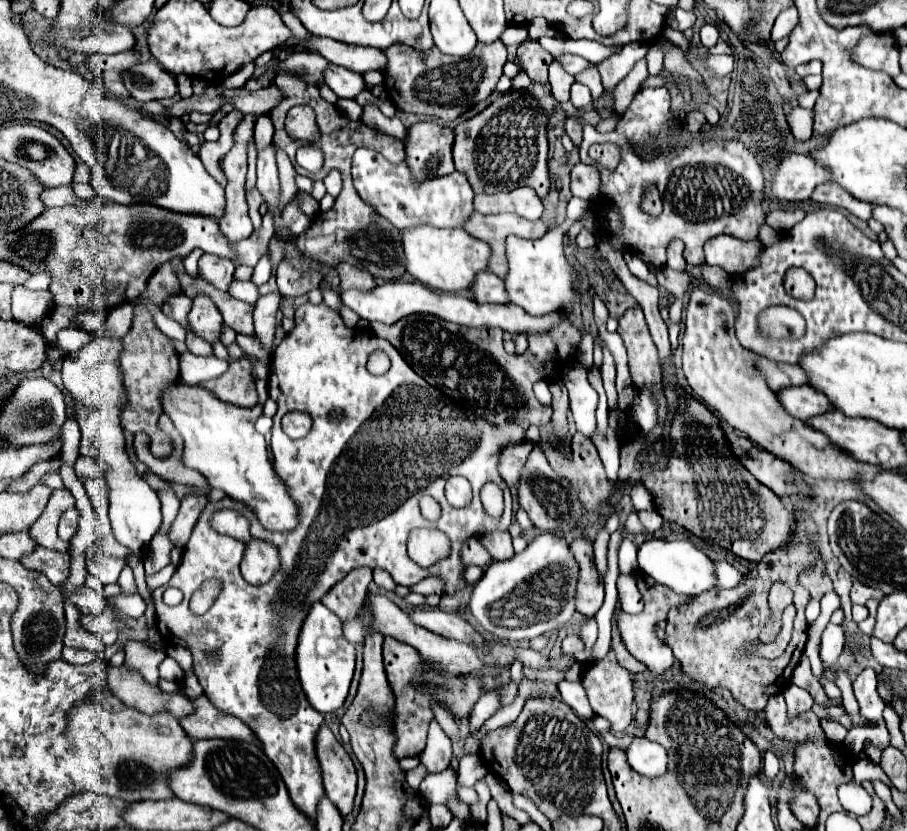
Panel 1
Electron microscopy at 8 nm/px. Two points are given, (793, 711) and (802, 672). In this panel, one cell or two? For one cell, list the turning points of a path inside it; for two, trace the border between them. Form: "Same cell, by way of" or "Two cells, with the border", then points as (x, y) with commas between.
Two cells, with the border (792, 683), (795, 683), (797, 686), (800, 686), (800, 688), (804, 688), (804, 690), (811, 692), (811, 695), (816, 696), (816, 701)

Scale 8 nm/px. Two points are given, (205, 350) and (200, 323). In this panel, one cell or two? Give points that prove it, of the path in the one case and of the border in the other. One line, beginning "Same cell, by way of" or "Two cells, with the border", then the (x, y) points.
Two cells, with the border (188, 331), (195, 333), (196, 336), (199, 336), (200, 338), (207, 340), (211, 345), (213, 345)

